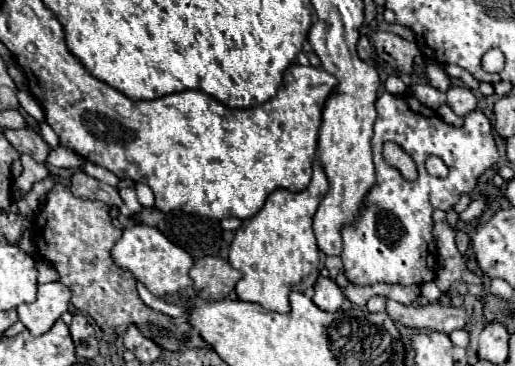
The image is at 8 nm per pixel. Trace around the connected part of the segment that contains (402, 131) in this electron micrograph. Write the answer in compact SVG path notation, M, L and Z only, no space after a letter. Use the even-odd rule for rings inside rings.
M383 92L376 101L377 118L373 128L373 162L375 164L375 174L377 180L375 184L369 188L369 192L363 198L359 216L351 222L345 224L341 228L341 238L343 238L343 252L341 252L341 260L345 264L345 276L351 284L355 286L371 286L377 282L397 282L397 284L425 284L431 282L435 278L435 264L437 264L437 248L435 248L435 240L433 240L433 210L441 208L441 210L451 210L453 204L461 198L461 194L469 194L475 184L477 178L495 162L499 162L499 152L497 152L497 144L493 138L493 126L491 120L481 112L481 110L473 110L469 114L463 116L463 126L453 126L447 124L443 118L437 116L437 112L433 112L431 108L423 106L413 94L401 94L395 96L391 92ZM385 142L397 142L415 162L417 166L417 180L409 182L403 178L403 174L389 166L383 158L383 144ZM429 156L439 156L445 166L449 168L449 176L447 178L431 178L425 170L425 160Z

